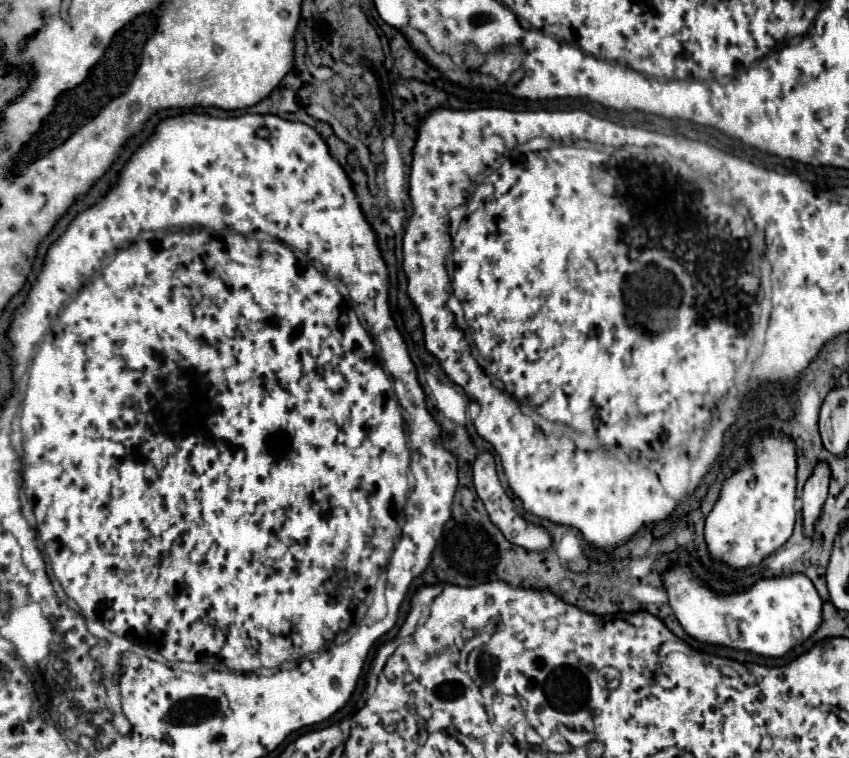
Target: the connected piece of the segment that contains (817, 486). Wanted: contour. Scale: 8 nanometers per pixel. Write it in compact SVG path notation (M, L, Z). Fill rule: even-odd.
M817 461L811 477L807 479L805 487L803 487L803 525L805 525L805 533L811 535L813 533L813 523L817 521L821 507L827 499L827 489L829 489L829 479L831 479L831 469L825 461Z

